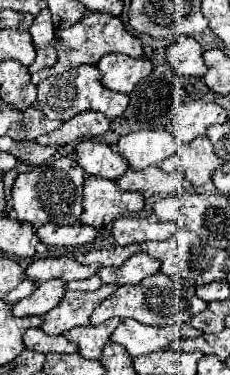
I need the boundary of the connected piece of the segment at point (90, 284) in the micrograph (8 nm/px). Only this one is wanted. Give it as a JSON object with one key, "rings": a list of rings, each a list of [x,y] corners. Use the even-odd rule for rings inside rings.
{"rings":[[[93,275],[85,281],[73,281],[73,283],[69,283],[69,287],[71,289],[81,289],[81,291],[95,291],[95,289],[101,287],[101,279],[97,275]]]}

